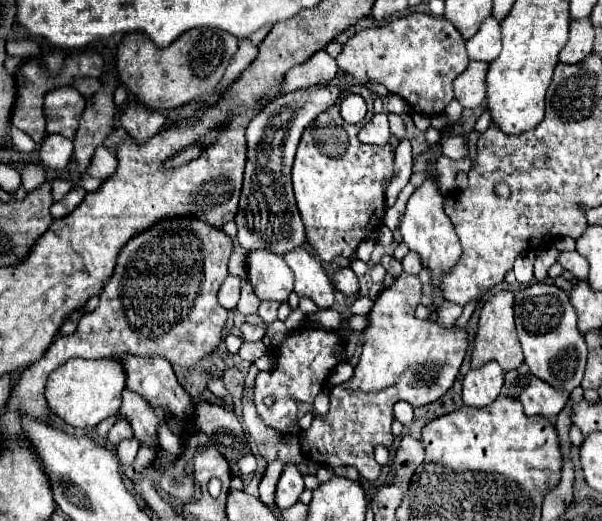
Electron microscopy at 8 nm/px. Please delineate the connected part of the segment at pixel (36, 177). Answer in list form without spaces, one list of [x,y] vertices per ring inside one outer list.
[[[28,163],[22,169],[22,185],[26,191],[34,191],[38,185],[42,185],[46,181],[46,171],[42,165],[32,165]]]

